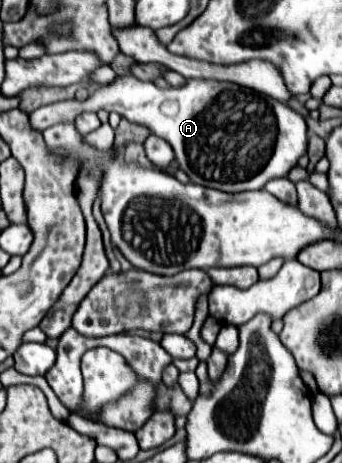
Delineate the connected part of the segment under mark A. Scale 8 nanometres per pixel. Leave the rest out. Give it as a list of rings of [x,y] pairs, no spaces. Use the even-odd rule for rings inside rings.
[[[123,76],[91,94],[85,102],[55,102],[37,108],[29,114],[29,118],[35,130],[45,130],[55,122],[73,122],[83,112],[99,110],[117,112],[131,122],[147,126],[153,134],[173,146],[181,170],[193,184],[229,194],[259,190],[269,180],[287,176],[297,160],[307,152],[307,132],[301,114],[291,110],[287,104],[249,88],[217,80],[187,80],[181,88],[163,90],[151,82],[141,82],[135,76]],[[235,136],[241,140],[241,150],[235,150]]]

